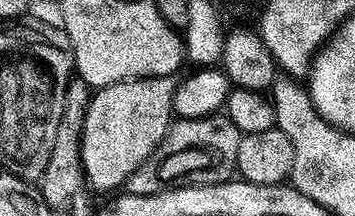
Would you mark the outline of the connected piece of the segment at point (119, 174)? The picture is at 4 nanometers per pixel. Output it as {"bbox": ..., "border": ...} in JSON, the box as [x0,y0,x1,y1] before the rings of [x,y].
{"bbox":[81,77,174,193],"border":[[[134,77],[128,81],[120,81],[114,85],[102,85],[89,98],[89,106],[85,112],[85,122],[81,132],[81,169],[90,190],[105,193],[108,189],[120,190],[128,182],[129,177],[144,165],[169,130],[174,120],[173,77]]]}

